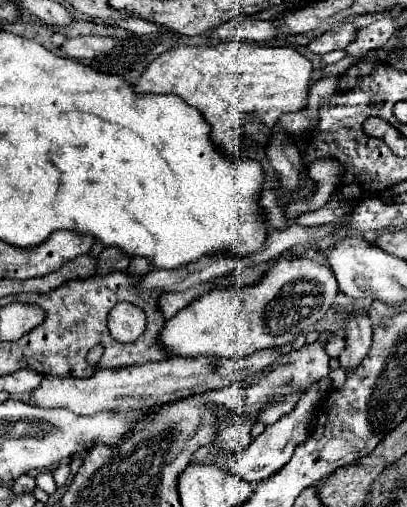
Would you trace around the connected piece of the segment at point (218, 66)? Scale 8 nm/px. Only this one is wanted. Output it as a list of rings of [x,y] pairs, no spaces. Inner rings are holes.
[[[217,42],[217,44],[199,44],[199,46],[177,46],[173,50],[163,52],[155,58],[143,72],[141,80],[135,84],[137,92],[161,92],[161,94],[177,94],[189,106],[197,108],[205,120],[211,124],[211,138],[225,150],[229,156],[237,154],[237,146],[247,144],[247,136],[243,130],[245,114],[255,114],[261,122],[273,126],[275,120],[285,112],[299,112],[307,104],[309,82],[313,76],[311,62],[289,46],[259,46],[255,42]]]

